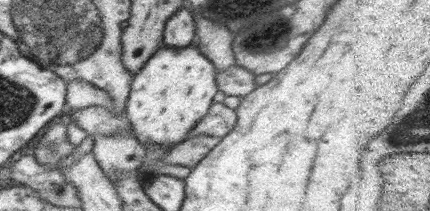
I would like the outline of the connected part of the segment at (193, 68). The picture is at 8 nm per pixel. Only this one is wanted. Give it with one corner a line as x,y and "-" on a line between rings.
194,43
157,50
132,78
123,112
137,140
145,145
151,143
173,148
188,138
190,130
213,104
213,96
218,91
216,73
215,65

